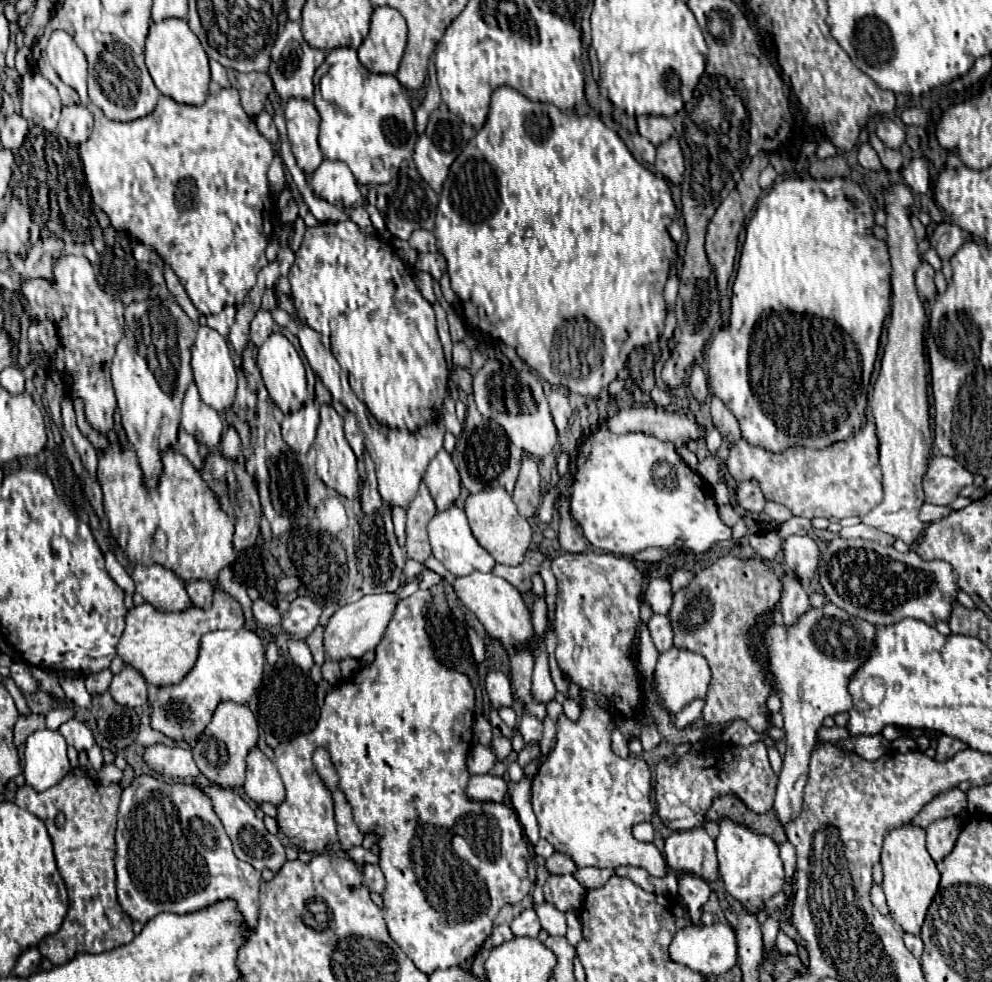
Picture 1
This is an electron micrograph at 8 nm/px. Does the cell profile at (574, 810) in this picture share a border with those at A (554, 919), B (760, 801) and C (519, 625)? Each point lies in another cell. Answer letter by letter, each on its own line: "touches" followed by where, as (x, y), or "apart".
A: apart
B: touches (652, 781)
C: apart

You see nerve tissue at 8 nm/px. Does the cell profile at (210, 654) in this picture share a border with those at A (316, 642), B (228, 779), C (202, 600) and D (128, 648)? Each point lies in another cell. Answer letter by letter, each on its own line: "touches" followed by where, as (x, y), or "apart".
A: apart
B: touches (214, 712)
C: apart
D: touches (198, 653)

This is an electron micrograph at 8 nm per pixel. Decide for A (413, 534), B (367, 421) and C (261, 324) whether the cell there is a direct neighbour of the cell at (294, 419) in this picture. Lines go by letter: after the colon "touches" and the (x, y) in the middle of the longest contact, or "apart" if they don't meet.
A: apart
B: apart
C: apart

